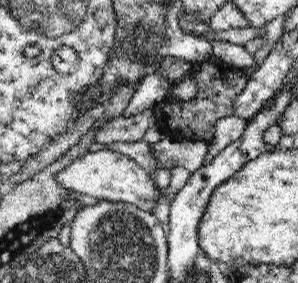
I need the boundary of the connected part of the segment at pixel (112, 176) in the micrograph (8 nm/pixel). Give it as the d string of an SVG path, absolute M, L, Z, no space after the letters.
M110 149L88 152L72 160L64 170L56 174L58 185L80 194L88 194L97 200L124 202L151 211L156 205L158 187L154 176L146 172L136 161Z

